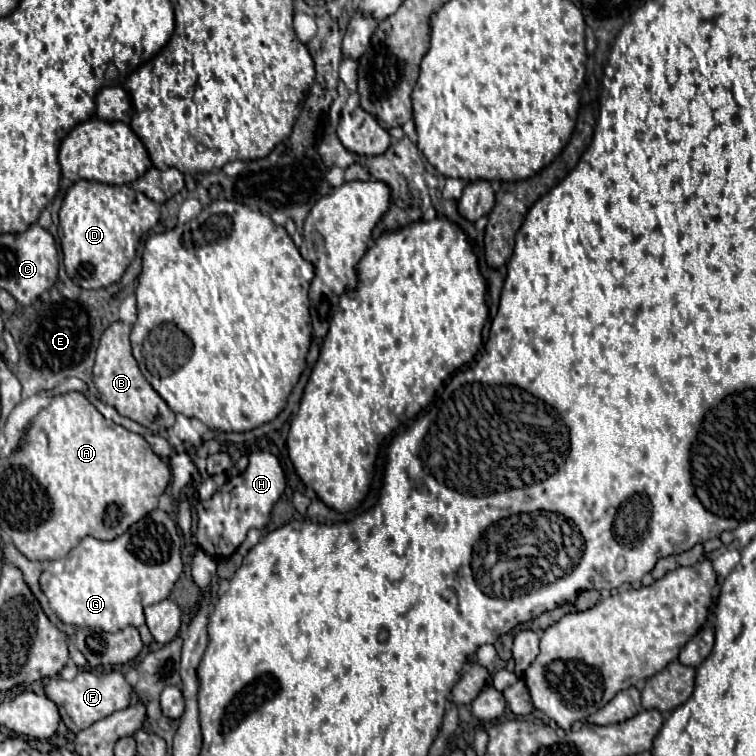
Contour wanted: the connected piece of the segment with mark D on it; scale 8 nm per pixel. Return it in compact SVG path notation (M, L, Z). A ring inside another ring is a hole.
M77 181L65 195L59 211L59 239L65 271L83 289L101 289L117 283L135 259L141 237L159 221L157 205L127 185Z

